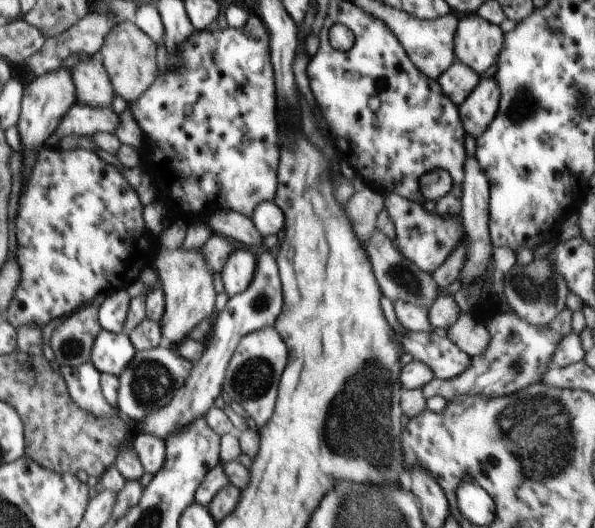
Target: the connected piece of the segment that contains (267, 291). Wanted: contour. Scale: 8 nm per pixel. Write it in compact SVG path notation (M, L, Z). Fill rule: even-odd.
M259 249L256 256L256 273L248 289L242 293L233 295L226 303L221 312L216 312L213 316L213 326L208 341L205 341L206 351L202 357L192 364L190 377L186 383L172 397L172 401L144 417L137 425L139 432L154 435L162 441L166 441L168 435L174 435L178 429L184 429L186 425L194 423L196 419L205 419L206 413L214 407L214 402L222 394L222 383L228 369L228 363L238 347L238 343L250 332L272 327L278 313L282 309L282 291L280 291L280 279L278 279L278 269L276 261L270 255L268 249Z

